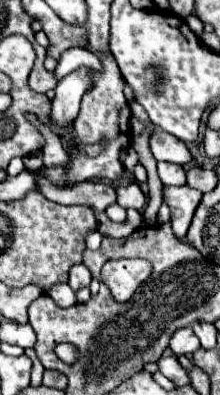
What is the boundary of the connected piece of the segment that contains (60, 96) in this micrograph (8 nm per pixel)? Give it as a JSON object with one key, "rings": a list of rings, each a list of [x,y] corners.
{"rings":[[[85,66],[77,68],[75,72],[61,78],[55,88],[51,122],[61,128],[69,126],[79,112],[79,102],[81,102],[83,94],[89,92],[91,88],[93,88],[93,74]]]}

